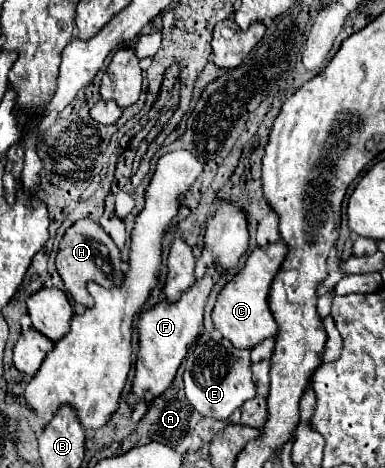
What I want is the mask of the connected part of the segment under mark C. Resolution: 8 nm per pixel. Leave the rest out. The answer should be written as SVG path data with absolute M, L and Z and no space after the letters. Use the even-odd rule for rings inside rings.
M280 241L270 243L268 247L256 247L250 257L246 259L246 265L242 271L234 275L234 279L220 291L218 301L212 311L212 321L214 327L234 345L234 347L244 347L252 349L256 343L264 341L266 337L274 337L278 331L278 325L272 317L270 305L268 305L268 295L270 295L270 285L272 277L276 277L276 271L280 269L280 263L284 261L284 255L288 253L288 245Z

